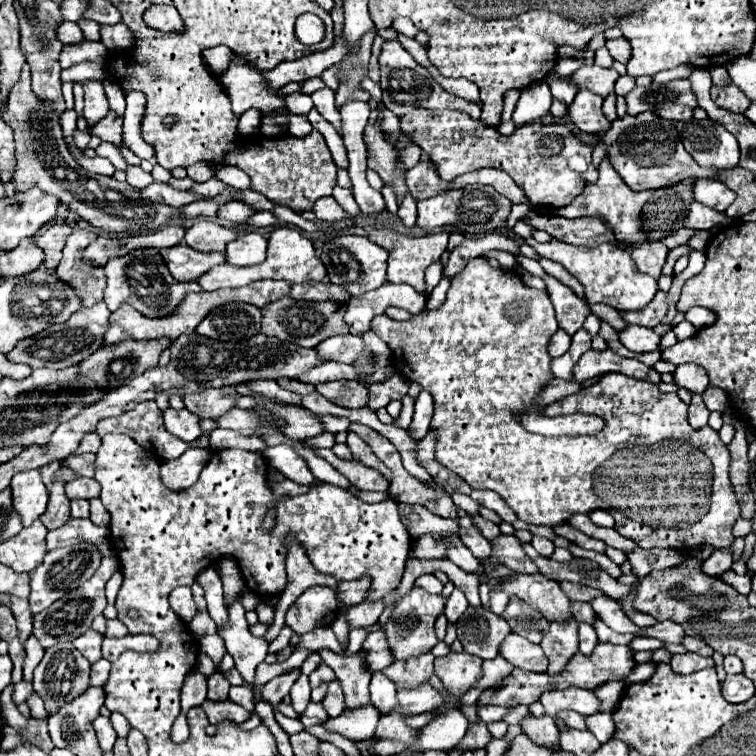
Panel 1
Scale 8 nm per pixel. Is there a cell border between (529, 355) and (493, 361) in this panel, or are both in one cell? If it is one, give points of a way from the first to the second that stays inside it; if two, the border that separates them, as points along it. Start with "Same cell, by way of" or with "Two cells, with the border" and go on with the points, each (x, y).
Same cell, by way of (513, 371)

